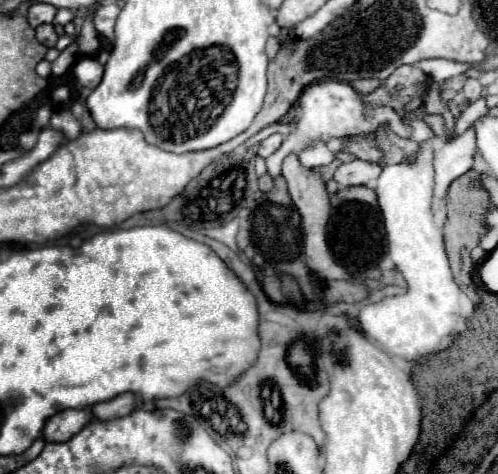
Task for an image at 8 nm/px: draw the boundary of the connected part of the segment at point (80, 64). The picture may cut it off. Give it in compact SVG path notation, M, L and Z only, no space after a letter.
M88 55L80 57L74 65L74 75L78 83L88 89L94 89L102 81L102 73L104 73L104 67L96 57L88 57Z

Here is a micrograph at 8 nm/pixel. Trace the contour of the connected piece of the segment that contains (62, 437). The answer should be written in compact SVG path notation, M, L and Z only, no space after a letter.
M66 409L60 411L56 415L52 415L46 421L44 427L44 439L46 441L68 441L72 439L76 433L80 433L90 421L92 421L92 413L88 409Z

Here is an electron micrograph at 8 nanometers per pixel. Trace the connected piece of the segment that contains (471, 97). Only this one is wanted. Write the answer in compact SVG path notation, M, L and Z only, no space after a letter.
M466 79L464 87L462 87L462 95L468 99L468 101L476 101L478 97L482 97L482 85L478 79Z

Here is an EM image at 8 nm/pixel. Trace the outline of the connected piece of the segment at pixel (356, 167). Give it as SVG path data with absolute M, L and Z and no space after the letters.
M354 159L354 161L350 161L350 163L342 163L342 165L336 169L334 181L338 183L340 189L352 187L352 185L364 185L364 183L368 183L370 179L376 179L376 177L380 175L380 171L382 171L380 165Z

